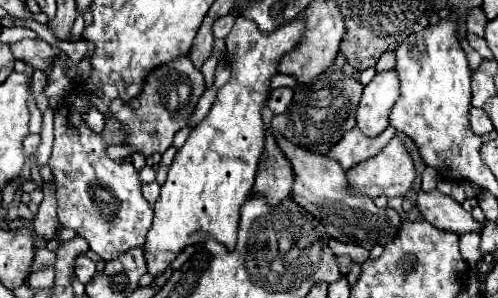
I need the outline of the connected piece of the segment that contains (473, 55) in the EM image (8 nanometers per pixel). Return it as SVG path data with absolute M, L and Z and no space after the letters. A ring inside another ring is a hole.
M462 41L462 49L466 51L466 57L468 57L468 65L470 65L470 69L472 71L476 71L478 67L480 67L480 61L482 61L482 57L468 45L468 41Z

